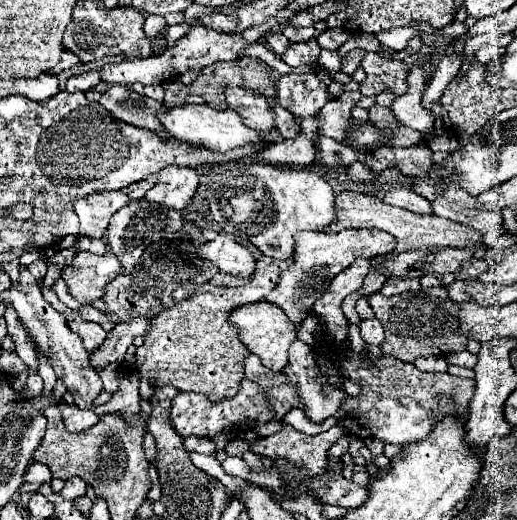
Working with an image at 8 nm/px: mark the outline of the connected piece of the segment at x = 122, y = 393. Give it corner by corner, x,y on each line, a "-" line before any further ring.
126,373
120,381
120,389
110,397
108,403
96,407
97,415
102,413
122,413
126,423
134,423
134,415
140,411
140,395
138,395
140,379
134,377
134,373

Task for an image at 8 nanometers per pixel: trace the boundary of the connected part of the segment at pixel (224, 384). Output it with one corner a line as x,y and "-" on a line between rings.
262,257
256,265
256,271
250,279
250,283
240,285
240,287
214,287
210,283
204,283
196,287
196,291
182,303
162,311
160,315
154,317
150,331
144,335
144,345
136,349
136,367
134,373
138,377
146,377
154,387
162,385
174,385
180,391
194,391
202,393
212,401
222,401
224,397
234,397
240,389
240,381
244,379
244,361
250,355
246,351
246,345
242,345
238,337
238,329
230,325
230,313
242,305
250,303
260,303
266,299
266,293
274,289
278,283
278,277
282,275
282,269
288,269
294,261
292,259
272,259
272,257

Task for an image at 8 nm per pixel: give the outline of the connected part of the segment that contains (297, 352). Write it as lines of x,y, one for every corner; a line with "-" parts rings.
294,341
288,355
290,363
284,367
284,373
298,393
300,409
310,421
322,423
324,419
328,419
328,415
334,415
340,409
342,399
346,399
348,393
344,393
342,389
334,389
326,381
326,377
314,363
310,345

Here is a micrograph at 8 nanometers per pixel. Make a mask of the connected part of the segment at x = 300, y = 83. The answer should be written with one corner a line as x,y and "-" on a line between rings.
316,73
306,75
282,75
278,81
278,97
276,101
288,109
296,121
304,121
306,117
316,117
320,109
330,99
328,89
322,81
318,81

